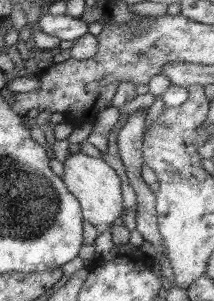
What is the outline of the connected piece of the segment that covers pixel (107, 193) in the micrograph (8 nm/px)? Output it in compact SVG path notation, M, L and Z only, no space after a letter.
M82 152L76 154L68 154L66 160L62 162L64 166L64 174L62 174L62 182L66 186L66 190L78 200L80 210L82 210L82 220L92 224L94 228L104 228L110 226L122 208L122 180L120 176L116 176L116 172L100 158L92 158L86 156Z

